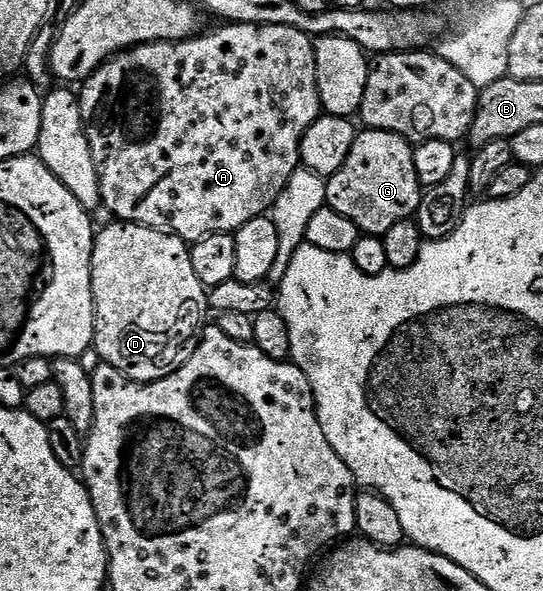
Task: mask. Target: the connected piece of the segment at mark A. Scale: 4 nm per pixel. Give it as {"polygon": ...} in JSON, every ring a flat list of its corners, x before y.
{"polygon":[[218,25,215,31,203,30,191,39,175,43,145,43,122,51,103,63,80,87,83,112,89,113,86,125,88,145,92,149,92,161,100,177,102,207,110,210,115,220,151,227,179,235,186,244,192,245,209,235,239,231,248,221,267,214,280,197,295,170,300,167,300,145,304,133,323,114,318,92,318,66,314,52,315,40,300,33,300,29,288,29,288,25]]}

